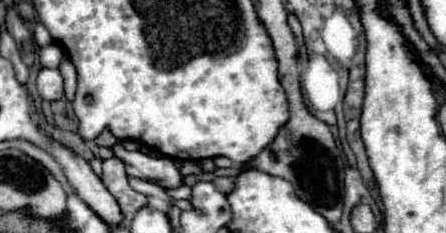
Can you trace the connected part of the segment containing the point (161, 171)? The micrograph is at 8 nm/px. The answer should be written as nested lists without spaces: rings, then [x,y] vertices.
[[[119,145],[113,147],[113,151],[123,159],[127,175],[157,183],[163,189],[177,189],[183,185],[183,177],[169,157],[149,157],[141,151],[127,151]]]

